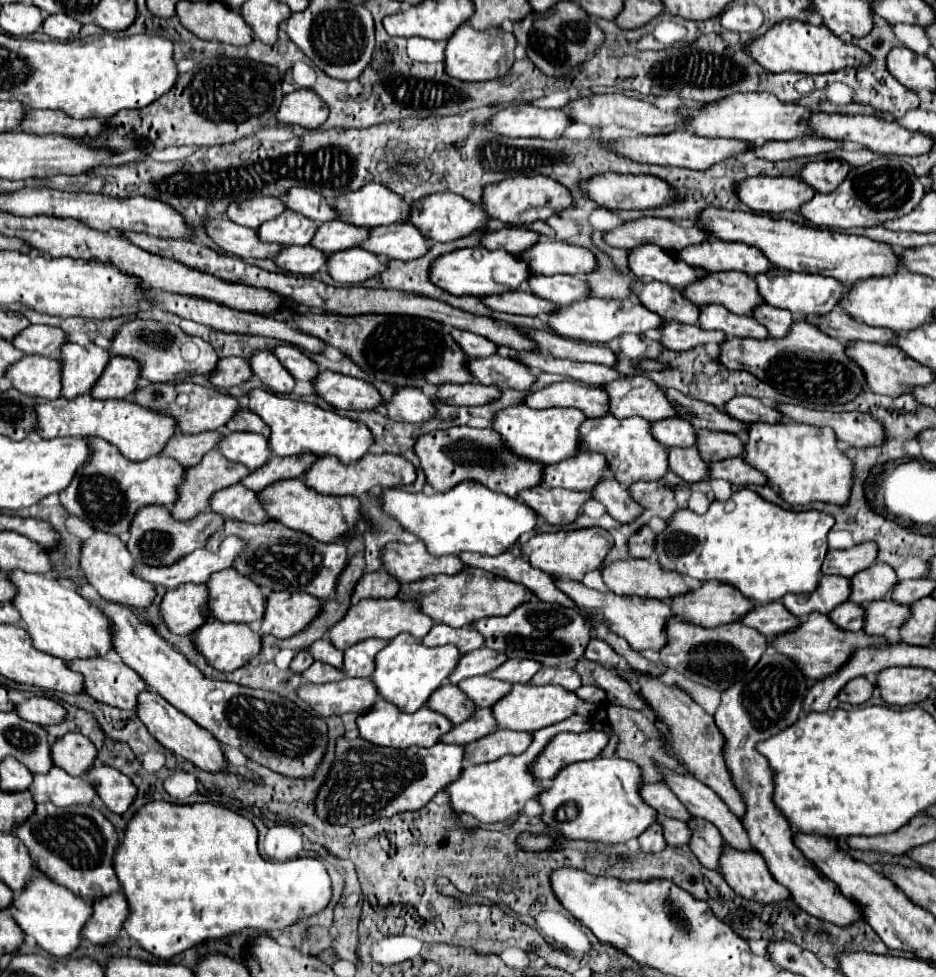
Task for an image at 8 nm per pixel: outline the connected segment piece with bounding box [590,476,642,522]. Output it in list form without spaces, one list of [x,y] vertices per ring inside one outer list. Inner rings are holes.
[[[602,476],[602,480],[598,480],[590,494],[598,502],[602,502],[608,514],[618,522],[632,522],[642,512],[640,506],[632,502],[628,490],[622,488],[612,476]]]

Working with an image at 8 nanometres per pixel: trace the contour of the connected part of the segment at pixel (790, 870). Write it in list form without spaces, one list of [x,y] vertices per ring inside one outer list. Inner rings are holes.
[[[768,648],[760,662],[742,680],[730,686],[730,690],[722,692],[722,704],[714,714],[714,720],[724,736],[726,768],[746,804],[742,826],[748,832],[750,844],[762,854],[774,880],[788,888],[792,900],[802,910],[816,918],[824,918],[826,922],[846,926],[858,920],[858,906],[850,902],[832,880],[826,876],[822,878],[818,868],[792,842],[790,824],[782,820],[778,810],[774,810],[774,802],[770,802],[770,790],[774,786],[770,786],[770,770],[766,770],[766,758],[756,752],[758,740],[766,740],[796,722],[806,688],[806,676],[798,670],[794,660],[784,658],[782,654]]]

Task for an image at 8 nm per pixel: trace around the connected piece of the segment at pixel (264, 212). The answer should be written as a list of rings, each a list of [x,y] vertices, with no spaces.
[[[264,196],[264,198],[252,198],[252,200],[246,200],[242,204],[230,206],[228,218],[232,222],[238,222],[242,226],[256,230],[264,222],[278,218],[282,212],[286,212],[286,204],[280,198]]]

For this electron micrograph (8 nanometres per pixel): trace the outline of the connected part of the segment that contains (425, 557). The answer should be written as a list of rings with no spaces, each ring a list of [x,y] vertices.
[[[420,540],[414,544],[390,542],[380,550],[380,560],[384,572],[394,576],[400,584],[414,582],[430,574],[456,574],[464,568],[456,556],[434,558],[426,552],[426,546],[422,546]]]

